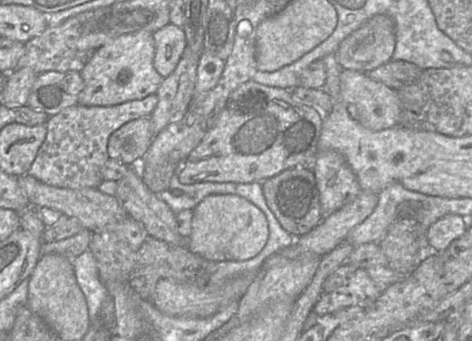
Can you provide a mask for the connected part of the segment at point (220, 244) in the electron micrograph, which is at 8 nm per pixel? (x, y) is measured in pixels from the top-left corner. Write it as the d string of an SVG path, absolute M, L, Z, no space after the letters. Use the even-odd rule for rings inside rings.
M232 194L210 195L193 210L189 250L209 261L242 261L257 256L269 239L265 214L253 203Z

